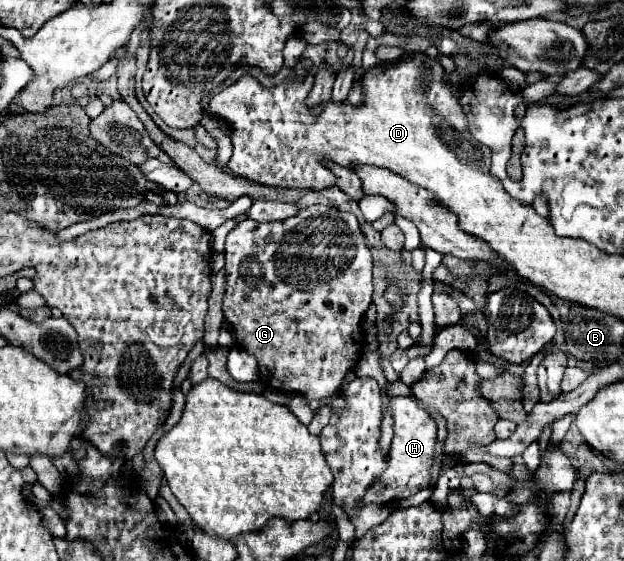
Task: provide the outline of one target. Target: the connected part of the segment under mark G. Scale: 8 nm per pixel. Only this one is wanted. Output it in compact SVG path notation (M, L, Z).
M311 205L299 211L299 215L289 217L285 221L275 221L275 223L257 223L257 221L241 221L235 225L235 229L227 235L225 241L225 295L223 295L223 315L225 321L233 327L235 341L241 349L247 353L255 355L257 365L259 365L259 381L265 387L271 387L275 391L285 391L285 393L303 393L303 399L307 405L311 401L325 401L341 391L341 385L347 377L347 373L353 373L357 369L359 357L361 357L361 341L363 341L363 329L361 321L371 305L371 295L373 295L373 281L371 281L371 251L365 243L363 233L359 231L359 221L353 213L343 213L337 207L331 205Z

